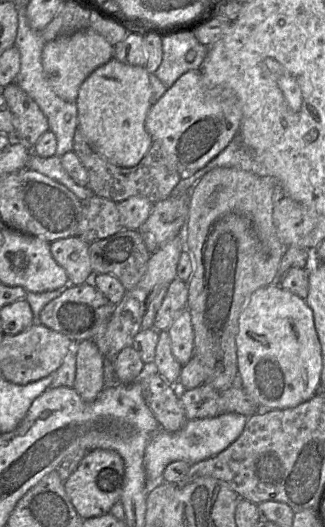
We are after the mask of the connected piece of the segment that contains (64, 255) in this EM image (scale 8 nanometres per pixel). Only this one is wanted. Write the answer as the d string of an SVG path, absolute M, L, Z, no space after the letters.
M78 236L67 237L51 242L50 251L54 260L66 271L70 285L91 282L94 274L88 243Z

